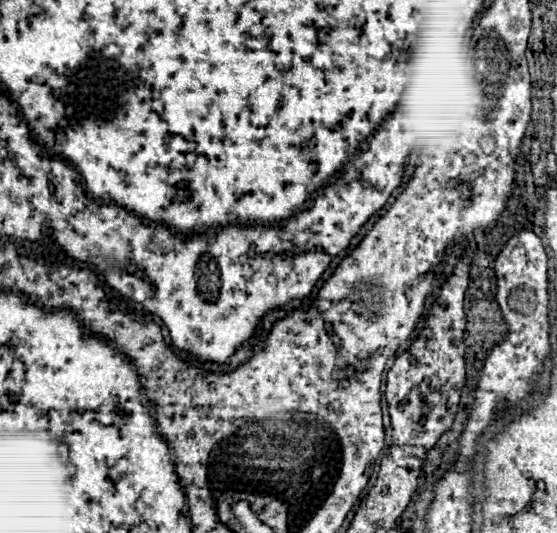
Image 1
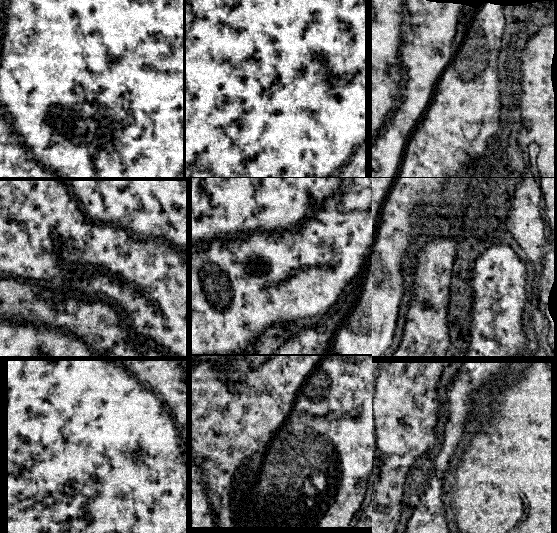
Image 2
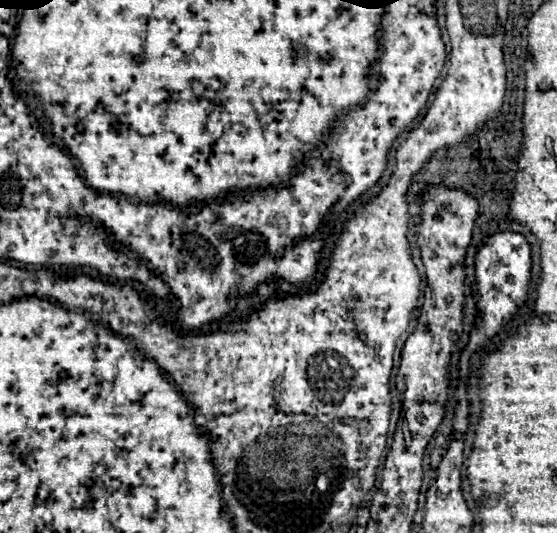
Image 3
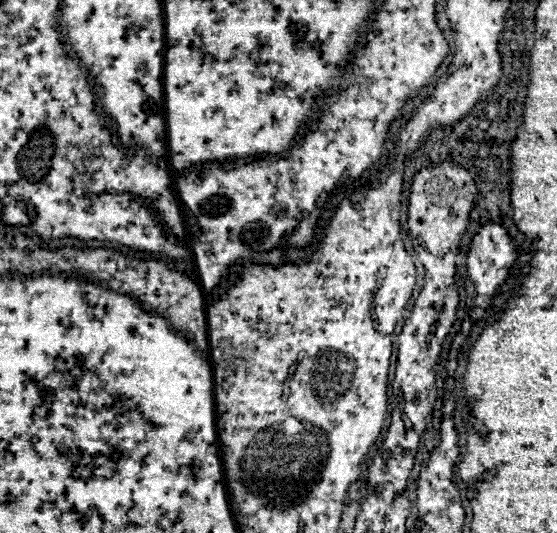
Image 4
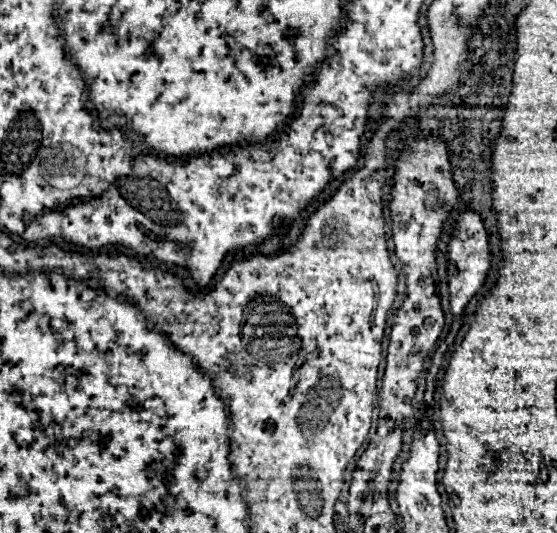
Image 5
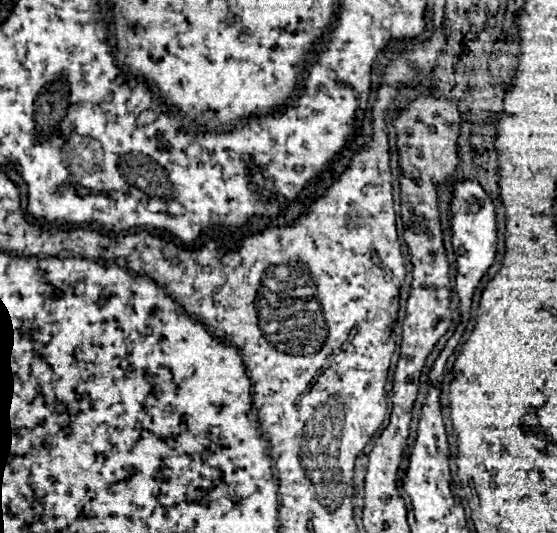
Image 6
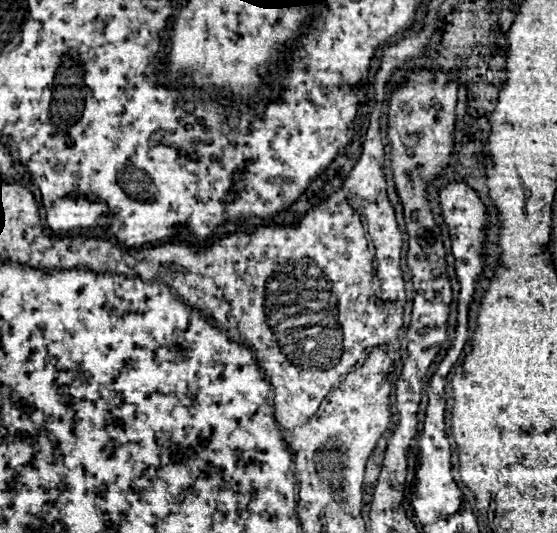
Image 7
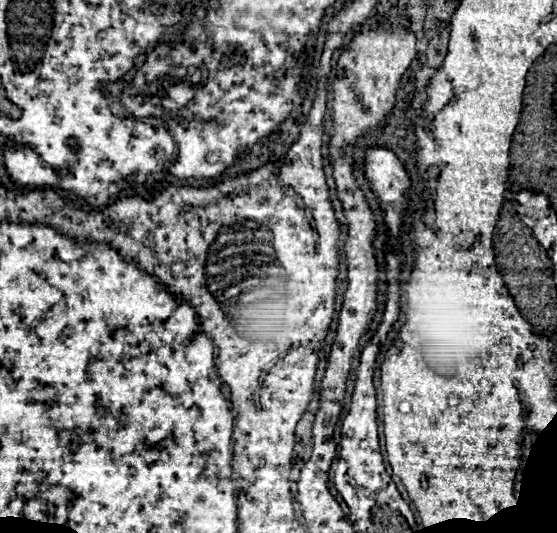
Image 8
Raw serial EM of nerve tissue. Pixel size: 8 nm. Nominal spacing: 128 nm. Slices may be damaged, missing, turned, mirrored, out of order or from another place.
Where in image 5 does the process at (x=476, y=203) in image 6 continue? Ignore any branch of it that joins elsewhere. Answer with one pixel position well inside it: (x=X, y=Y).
(x=469, y=258)

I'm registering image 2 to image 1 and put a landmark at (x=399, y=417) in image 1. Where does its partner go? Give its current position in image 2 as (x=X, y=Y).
(x=388, y=442)

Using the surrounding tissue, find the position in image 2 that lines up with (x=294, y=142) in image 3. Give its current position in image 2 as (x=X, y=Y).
(x=293, y=162)

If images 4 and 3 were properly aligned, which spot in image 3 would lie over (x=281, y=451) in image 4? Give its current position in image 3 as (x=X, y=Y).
(x=284, y=461)

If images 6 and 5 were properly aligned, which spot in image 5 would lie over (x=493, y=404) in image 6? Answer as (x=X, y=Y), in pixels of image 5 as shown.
(x=473, y=416)

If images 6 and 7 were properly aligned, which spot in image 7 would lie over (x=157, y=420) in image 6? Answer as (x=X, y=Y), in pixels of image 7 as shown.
(x=171, y=438)

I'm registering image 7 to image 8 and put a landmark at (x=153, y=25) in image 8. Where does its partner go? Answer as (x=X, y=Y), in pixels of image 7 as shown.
(x=197, y=56)

